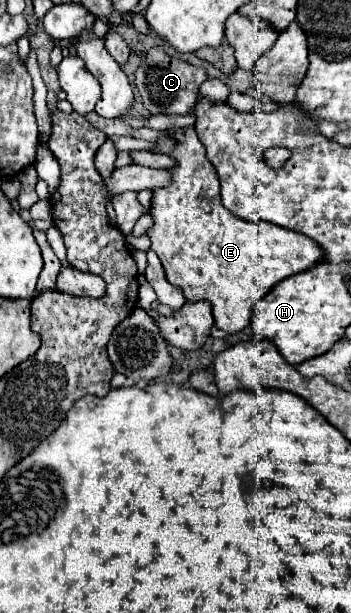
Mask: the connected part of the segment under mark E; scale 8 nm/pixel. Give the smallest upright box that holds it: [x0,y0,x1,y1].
[148,128,324,334]

